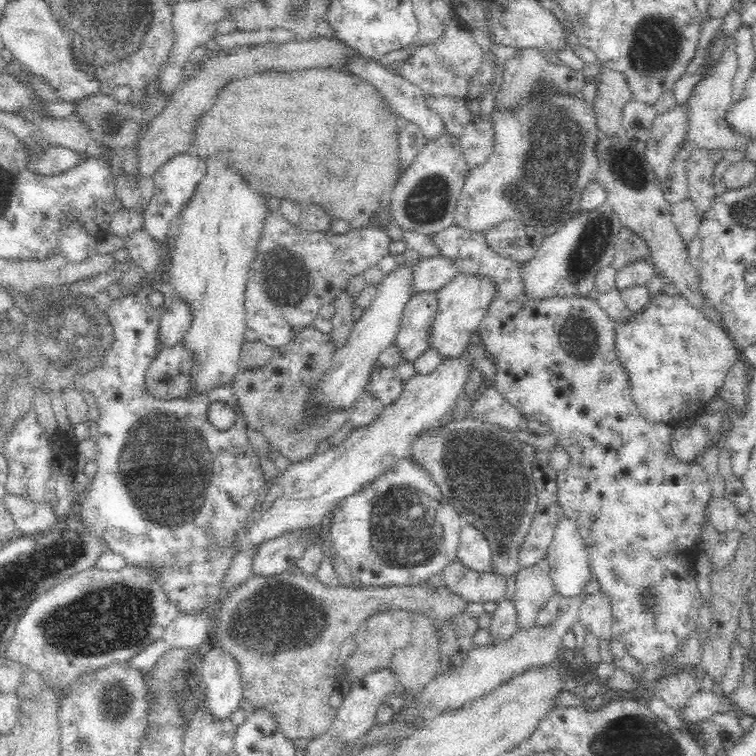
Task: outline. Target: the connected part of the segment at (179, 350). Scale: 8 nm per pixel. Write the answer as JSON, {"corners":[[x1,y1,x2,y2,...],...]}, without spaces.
{"corners":[[179,344,159,351,144,372,145,394,158,400,181,398,189,368,190,355]]}

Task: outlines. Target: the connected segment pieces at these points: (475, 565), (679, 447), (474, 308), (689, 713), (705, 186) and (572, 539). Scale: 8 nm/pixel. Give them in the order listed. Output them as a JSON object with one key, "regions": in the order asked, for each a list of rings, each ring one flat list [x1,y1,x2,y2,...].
{"regions":[[[463,521,459,534,457,557,464,565,480,572,493,568,490,541,470,522]],[[693,418,693,422,690,422,688,426,677,424,672,435,672,451,681,461,692,461,702,450,717,441,718,438,714,433]],[[457,273,435,293,437,308,425,334,428,349,436,352,442,359,461,355,467,344,477,334,479,322,484,316,488,302,492,298,492,284,485,279]],[[699,687,691,696,683,721,689,726,714,714,732,714,738,720,745,716,743,708,737,706,730,695,720,689,703,690]],[[694,150,688,158,688,197,694,201,700,222,715,200,712,173,721,158,714,150]],[[560,518,546,557,555,592,563,598,583,596,583,590,593,576,583,540,572,522]]]}

